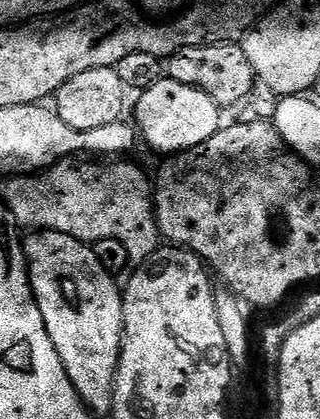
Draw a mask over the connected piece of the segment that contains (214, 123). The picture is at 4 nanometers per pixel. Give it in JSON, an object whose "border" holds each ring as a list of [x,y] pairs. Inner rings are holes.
{"border":[[[163,78],[155,82],[147,91],[136,97],[137,109],[132,119],[139,133],[140,139],[145,140],[157,152],[165,154],[180,154],[189,152],[193,148],[208,142],[216,132],[223,127],[223,110],[203,90],[187,86],[183,82],[175,82]]]}

